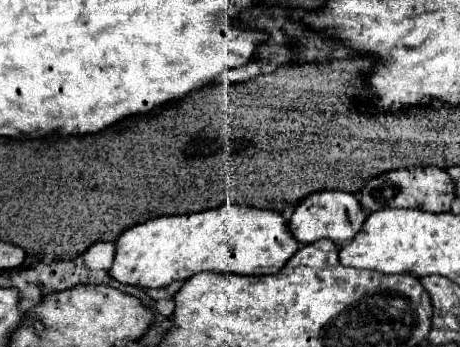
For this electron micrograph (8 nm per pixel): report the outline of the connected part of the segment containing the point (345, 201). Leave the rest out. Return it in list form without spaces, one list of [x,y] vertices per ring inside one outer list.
[[[320,191],[308,195],[292,213],[288,221],[288,229],[298,243],[314,243],[318,239],[330,239],[334,243],[352,241],[352,237],[360,231],[366,221],[366,211],[360,207],[360,201],[346,191]]]

